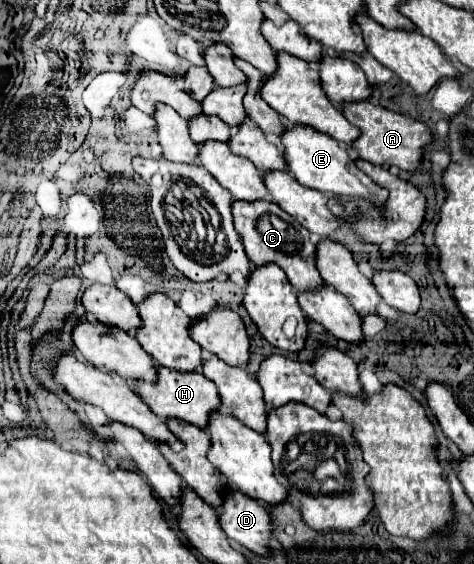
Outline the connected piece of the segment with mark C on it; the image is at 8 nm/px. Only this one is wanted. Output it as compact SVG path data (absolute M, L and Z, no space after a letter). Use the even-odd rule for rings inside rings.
M264 200L234 202L232 214L234 214L234 226L242 236L242 242L244 242L244 248L246 248L246 254L248 254L252 266L262 266L262 264L274 262L276 266L280 266L286 272L290 284L296 290L312 292L312 288L326 286L326 282L322 280L322 276L316 268L318 238L310 236L310 232L302 224L298 224L292 216L282 212L282 208L278 208L276 204L264 202Z

